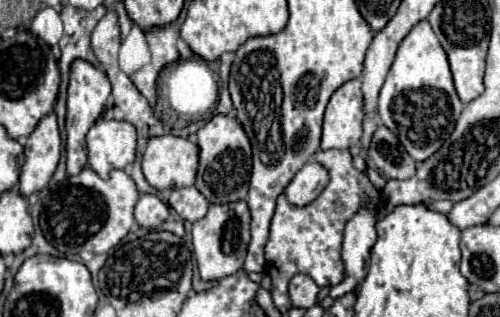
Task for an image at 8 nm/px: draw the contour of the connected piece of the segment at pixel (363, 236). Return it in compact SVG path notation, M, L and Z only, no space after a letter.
M363 198L363 208L357 214L353 214L345 224L341 256L345 262L345 280L329 290L331 298L339 298L351 292L367 276L371 248L377 242L377 220L379 218L375 212L375 202L371 198Z

